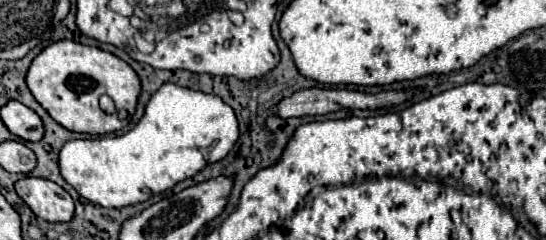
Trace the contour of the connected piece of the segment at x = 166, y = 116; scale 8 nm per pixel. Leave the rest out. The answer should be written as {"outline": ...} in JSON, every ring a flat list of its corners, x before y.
{"outline":[[165,83,151,95,145,107,145,115,129,133,115,137,67,141,59,153,59,165,63,179,81,197,109,209,119,209,147,201,151,195,163,193,165,189,177,185,179,181,193,177,203,167,221,161,231,151,237,139,239,139,239,123,235,111,221,97,179,87,175,83]]}

